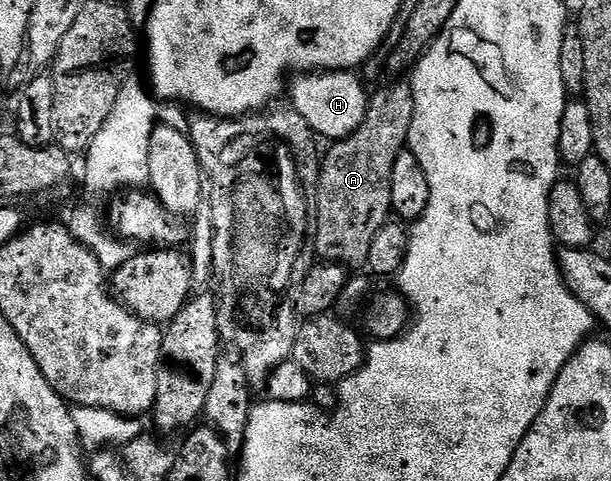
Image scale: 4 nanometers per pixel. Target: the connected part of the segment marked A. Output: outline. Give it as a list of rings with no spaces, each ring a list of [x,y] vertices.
[[[409,82],[390,83],[387,87],[382,87],[378,92],[369,96],[366,104],[366,116],[360,126],[354,130],[351,135],[344,140],[335,142],[334,147],[330,152],[325,152],[324,158],[320,163],[320,170],[318,172],[318,186],[316,188],[316,214],[312,219],[312,251],[318,254],[319,260],[327,263],[341,263],[347,269],[353,269],[367,262],[369,257],[369,250],[372,246],[372,241],[375,240],[376,235],[380,233],[380,229],[391,218],[392,212],[390,210],[390,202],[392,201],[392,165],[396,165],[396,157],[400,157],[400,153],[407,146],[410,137],[410,126],[412,125],[412,117],[414,116],[414,94],[410,88]]]

